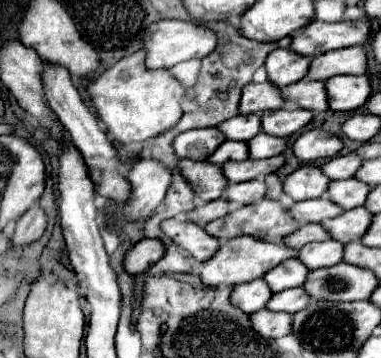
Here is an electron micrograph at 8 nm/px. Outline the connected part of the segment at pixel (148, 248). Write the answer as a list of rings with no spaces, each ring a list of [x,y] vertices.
[[[141,239],[133,249],[127,251],[123,267],[129,271],[129,275],[137,275],[147,271],[151,265],[155,265],[161,255],[165,253],[165,247],[157,239]]]

